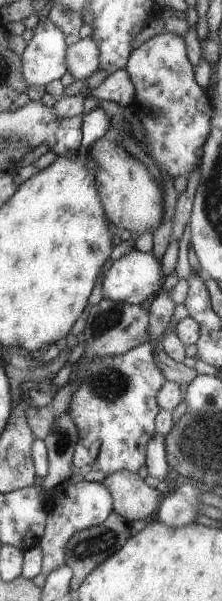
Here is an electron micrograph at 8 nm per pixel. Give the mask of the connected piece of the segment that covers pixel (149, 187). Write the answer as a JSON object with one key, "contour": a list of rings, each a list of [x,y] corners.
{"contour":[[[104,136],[93,141],[86,149],[86,154],[92,157],[92,161],[96,161],[97,190],[114,228],[121,234],[131,236],[154,231],[152,227],[158,225],[158,219],[162,215],[162,199],[152,177],[148,179],[148,173],[144,171],[142,163],[130,157],[118,143],[104,139]]]}

